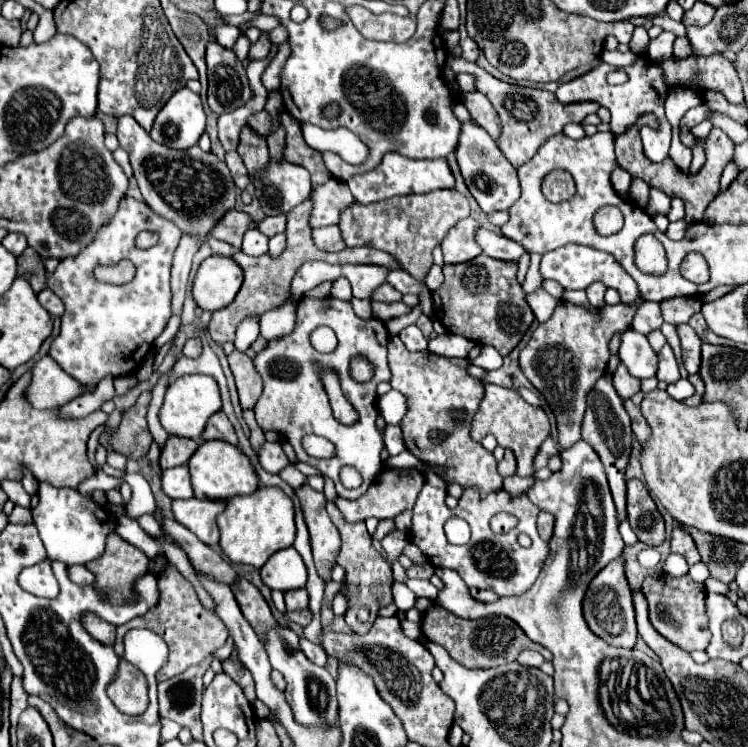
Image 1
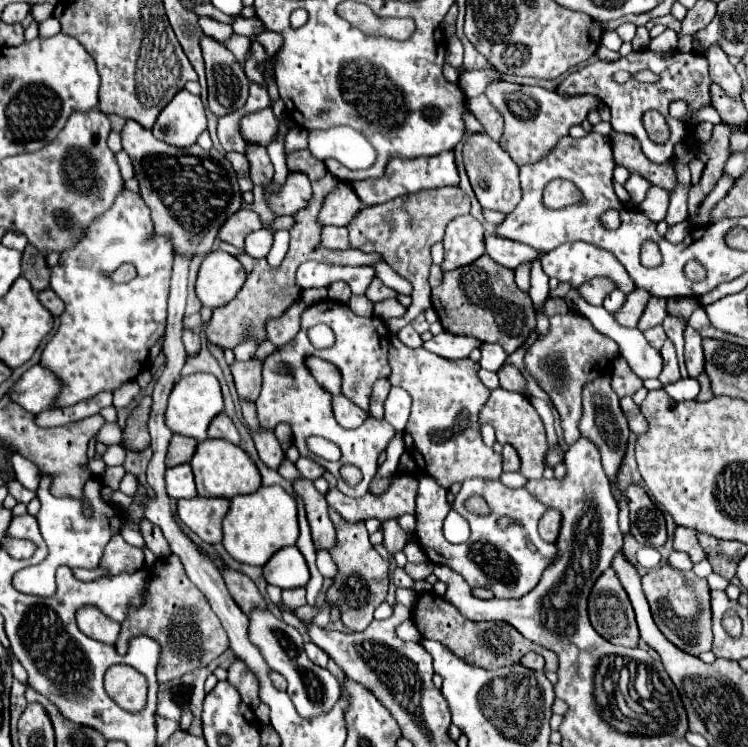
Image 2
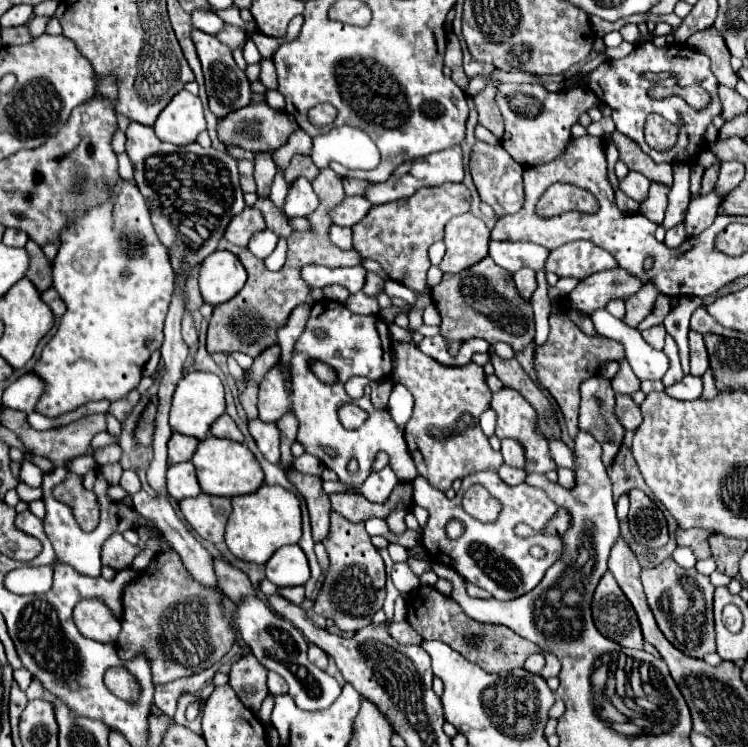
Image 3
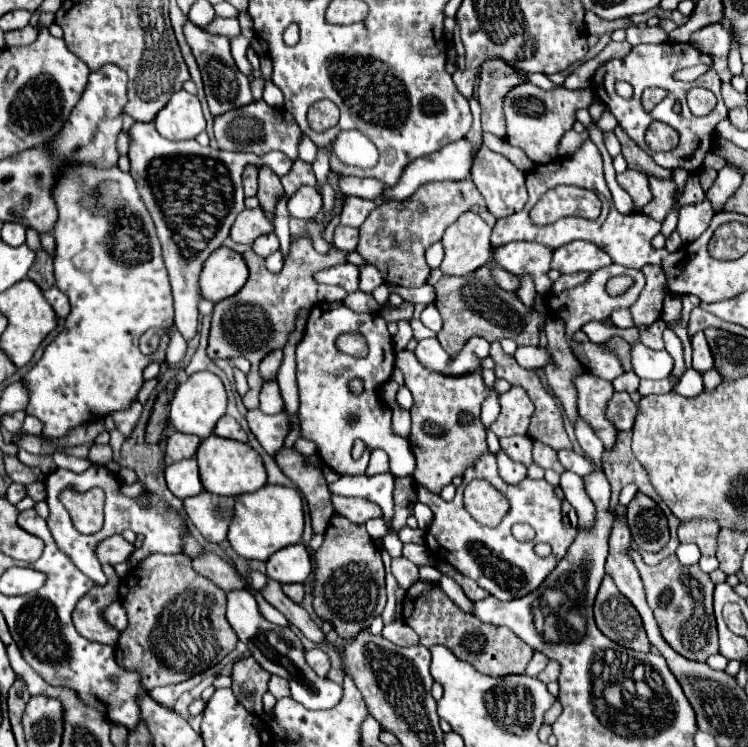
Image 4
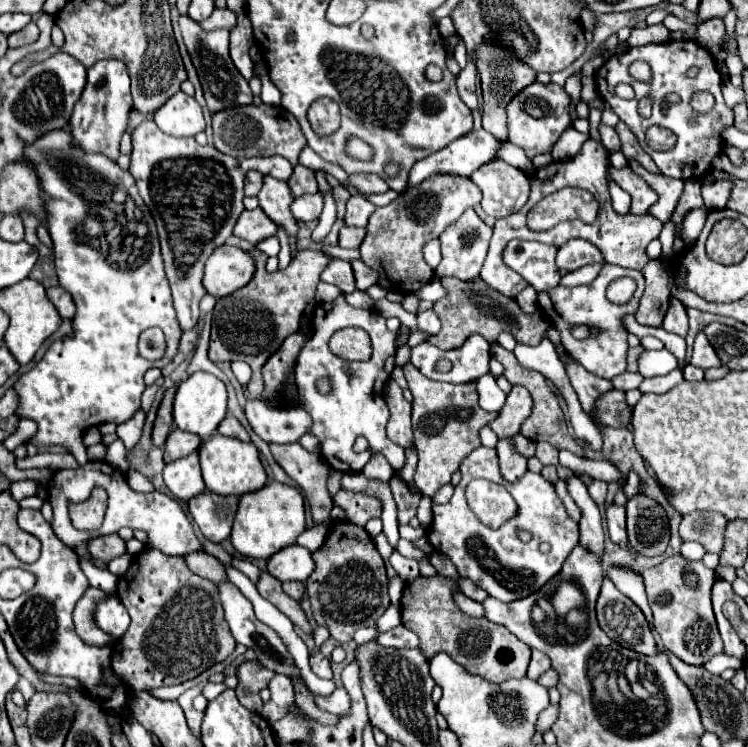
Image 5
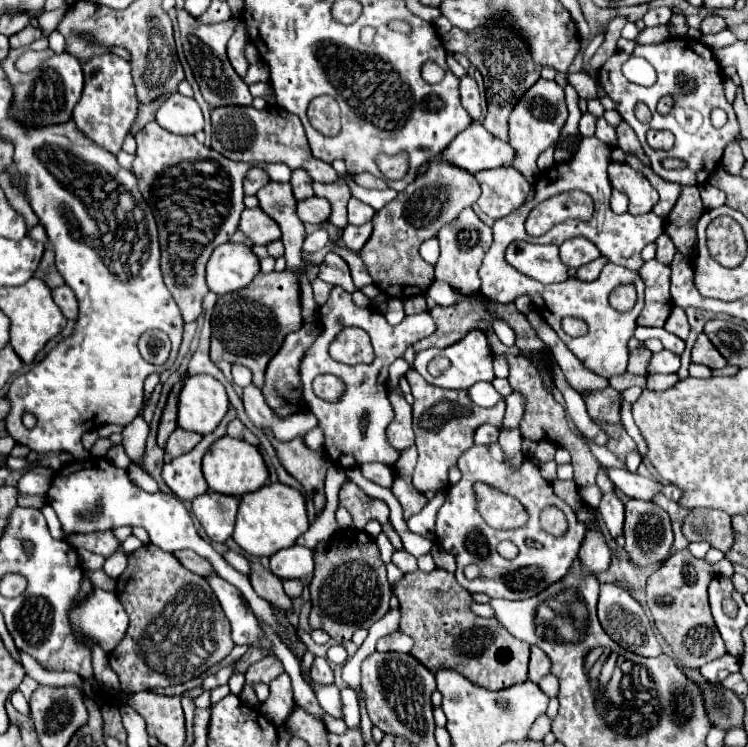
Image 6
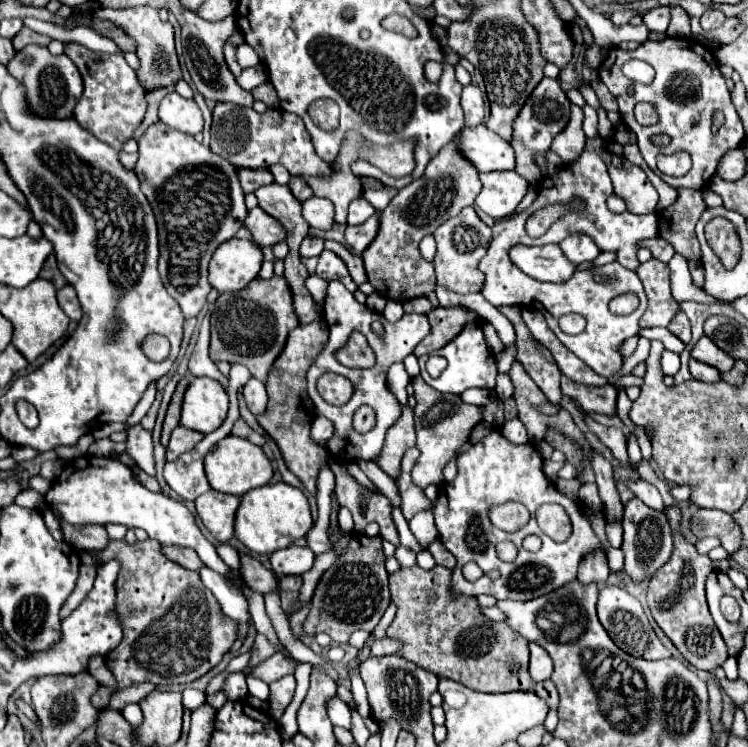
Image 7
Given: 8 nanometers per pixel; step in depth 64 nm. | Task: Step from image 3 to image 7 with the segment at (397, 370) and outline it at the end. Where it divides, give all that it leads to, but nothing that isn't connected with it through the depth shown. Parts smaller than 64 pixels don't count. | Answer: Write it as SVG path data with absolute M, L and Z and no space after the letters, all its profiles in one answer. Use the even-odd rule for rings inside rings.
M420 376L410 380L414 388L416 408L414 408L414 422L416 422L416 448L420 450L420 458L412 468L412 482L420 488L426 486L442 486L444 480L444 466L458 456L462 446L470 440L470 432L478 422L496 422L498 426L504 424L504 406L502 400L494 400L492 404L480 408L472 404L464 404L458 394L442 394L428 386Z

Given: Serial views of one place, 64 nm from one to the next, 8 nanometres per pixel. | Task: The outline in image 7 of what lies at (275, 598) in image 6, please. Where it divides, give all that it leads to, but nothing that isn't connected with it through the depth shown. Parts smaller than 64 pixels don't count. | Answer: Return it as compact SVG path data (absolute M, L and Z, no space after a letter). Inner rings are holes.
M240 554L242 558L242 568L240 568L240 574L244 578L244 582L258 594L266 596L270 592L280 592L280 586L278 586L278 578L272 574L272 570L264 568L258 560L250 558L248 554Z

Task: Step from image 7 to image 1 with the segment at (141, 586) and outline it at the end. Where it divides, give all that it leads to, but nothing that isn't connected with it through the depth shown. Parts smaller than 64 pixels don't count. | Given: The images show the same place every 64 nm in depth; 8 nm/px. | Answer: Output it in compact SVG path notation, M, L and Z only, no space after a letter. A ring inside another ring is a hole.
M170 566L158 578L158 588L160 588L160 604L156 608L152 608L150 612L146 612L140 618L134 618L134 620L116 628L114 652L120 656L120 660L124 660L122 658L122 654L124 654L122 636L130 628L150 628L150 630L154 630L156 634L160 634L166 640L166 644L170 648L168 664L158 672L158 682L162 682L162 680L168 680L168 678L184 672L188 666L198 664L200 660L210 656L212 650L224 646L226 638L228 638L228 628L224 626L224 622L218 616L212 616L212 612L204 612L204 608L200 608L200 602L196 600L194 588L174 566Z

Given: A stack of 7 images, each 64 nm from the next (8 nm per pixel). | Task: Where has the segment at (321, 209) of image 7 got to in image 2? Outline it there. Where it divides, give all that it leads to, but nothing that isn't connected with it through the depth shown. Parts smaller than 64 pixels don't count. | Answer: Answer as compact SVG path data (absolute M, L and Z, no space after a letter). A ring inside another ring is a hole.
M288 172L286 182L280 188L274 188L272 182L264 186L264 198L268 208L282 216L282 214L292 214L310 200L312 190L310 190L310 180L302 172Z

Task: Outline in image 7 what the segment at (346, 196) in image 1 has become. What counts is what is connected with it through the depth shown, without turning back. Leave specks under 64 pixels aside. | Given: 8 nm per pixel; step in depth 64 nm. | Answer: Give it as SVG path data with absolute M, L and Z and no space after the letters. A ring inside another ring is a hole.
M356 198L350 202L350 208L348 208L348 224L358 226L358 224L366 222L372 214L374 214L374 206L362 198Z

